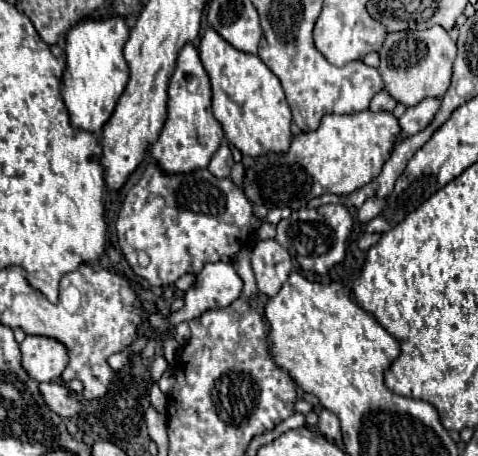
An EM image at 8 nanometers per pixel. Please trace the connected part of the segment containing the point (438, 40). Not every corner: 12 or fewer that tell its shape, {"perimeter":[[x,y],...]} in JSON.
{"perimeter":[[439,25],[389,33],[385,91],[405,107],[441,99],[455,41]]}

